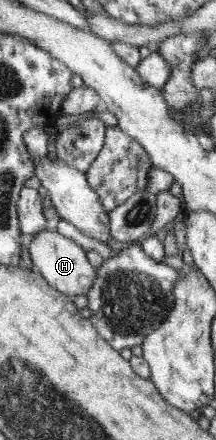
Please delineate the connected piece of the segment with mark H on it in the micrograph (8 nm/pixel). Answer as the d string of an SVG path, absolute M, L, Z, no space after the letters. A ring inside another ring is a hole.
M55 229L36 232L31 238L28 248L34 269L44 278L52 288L67 293L69 297L87 294L98 279L98 271L88 260L84 249L72 239L60 234Z

